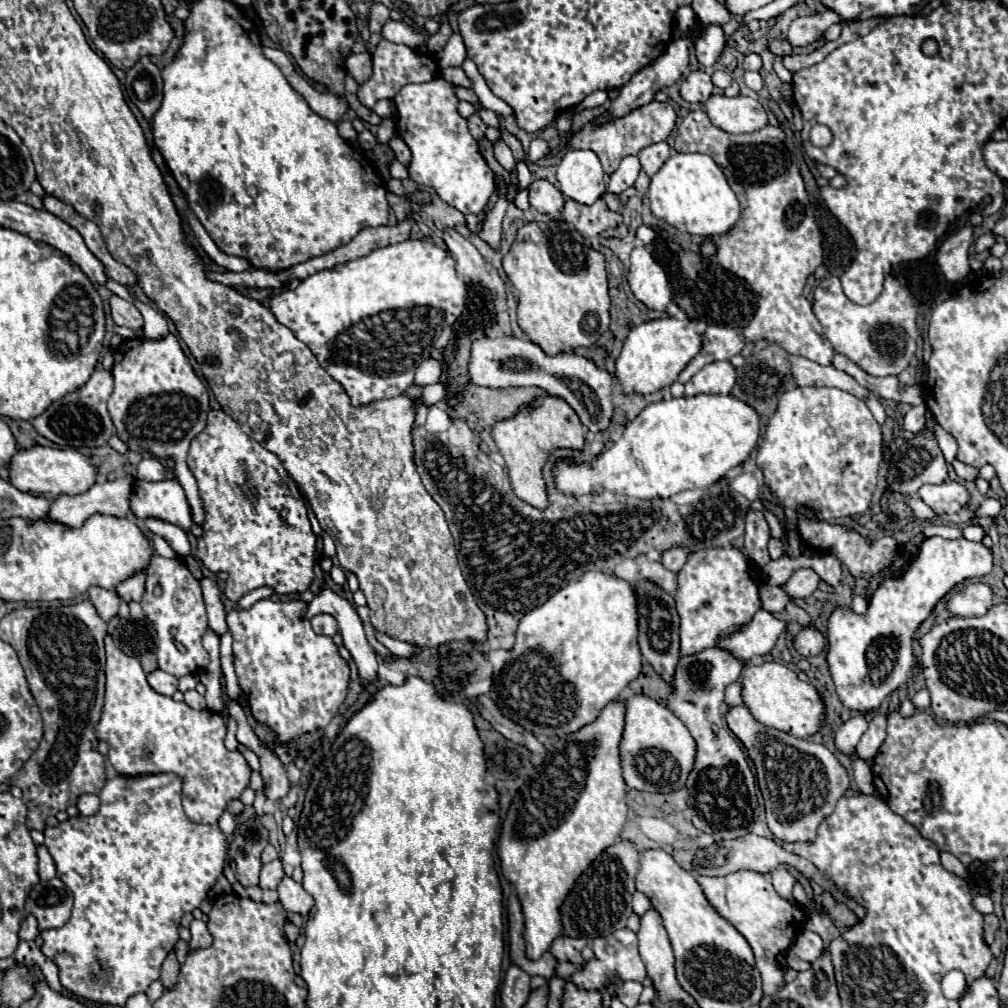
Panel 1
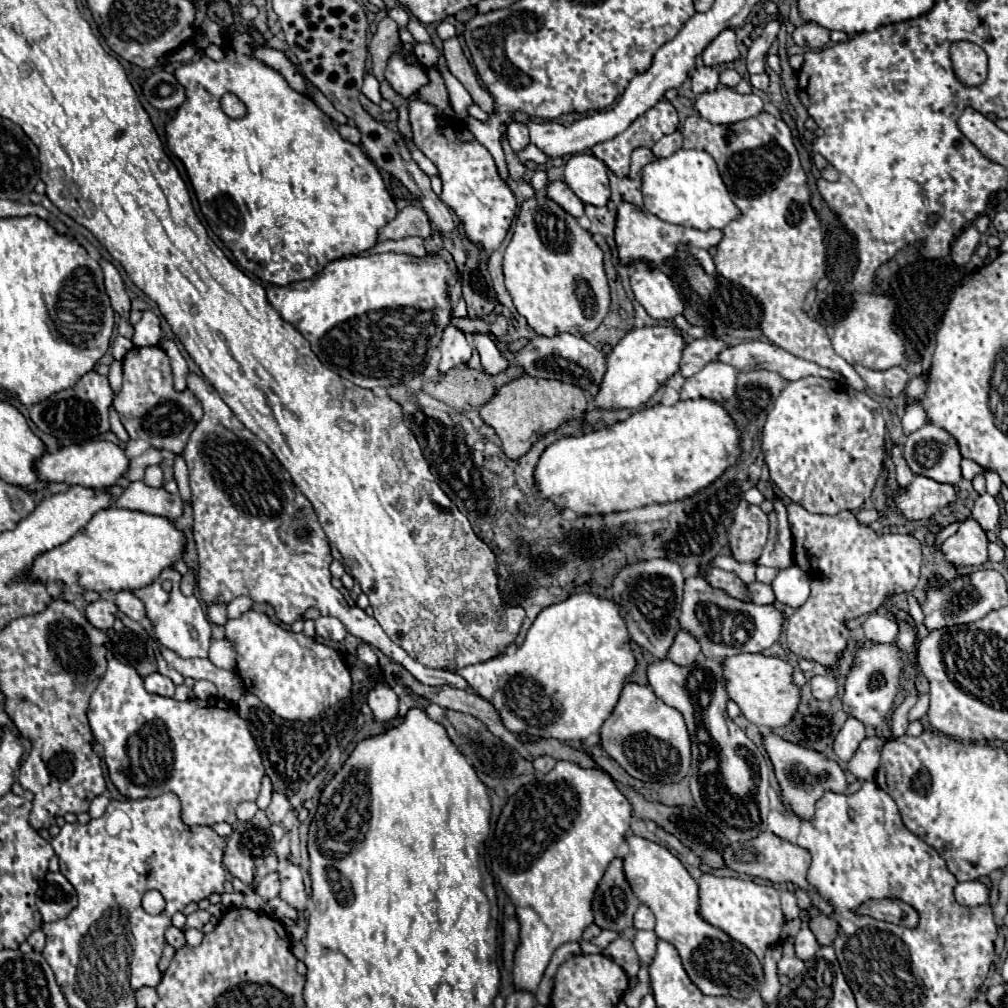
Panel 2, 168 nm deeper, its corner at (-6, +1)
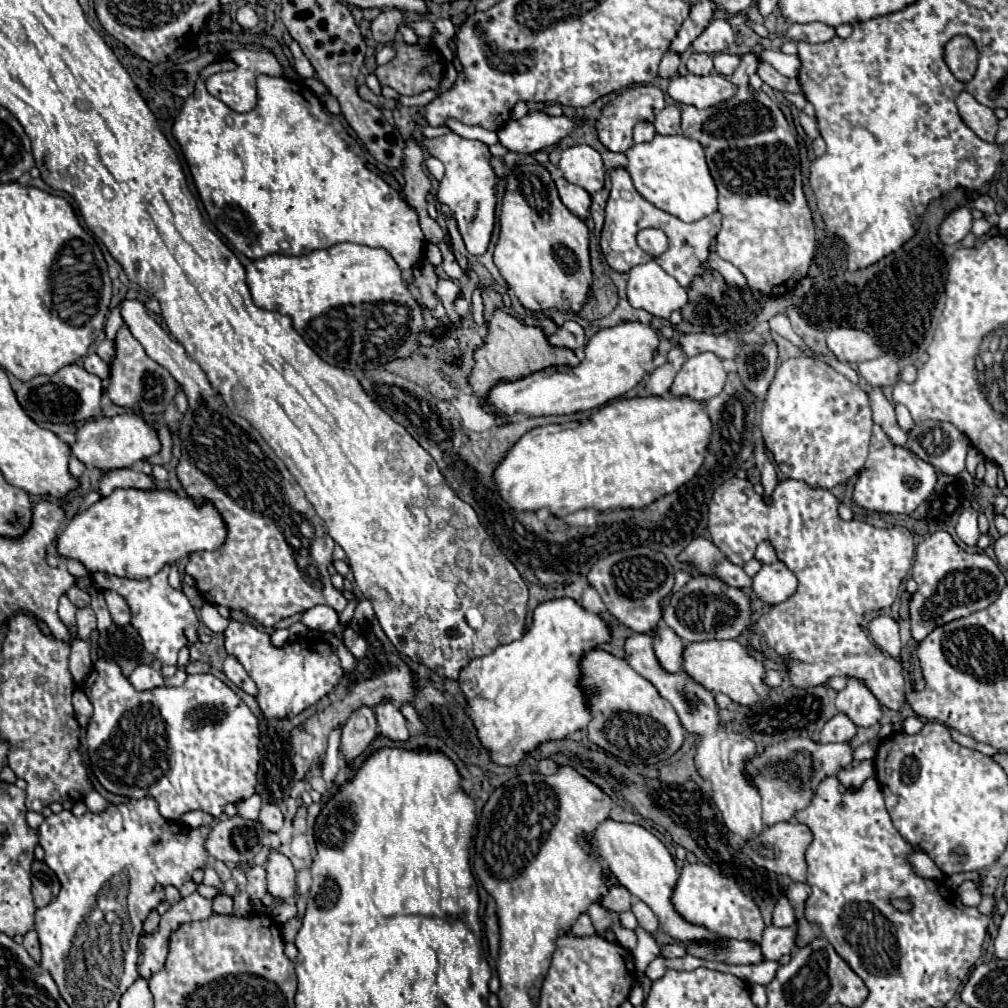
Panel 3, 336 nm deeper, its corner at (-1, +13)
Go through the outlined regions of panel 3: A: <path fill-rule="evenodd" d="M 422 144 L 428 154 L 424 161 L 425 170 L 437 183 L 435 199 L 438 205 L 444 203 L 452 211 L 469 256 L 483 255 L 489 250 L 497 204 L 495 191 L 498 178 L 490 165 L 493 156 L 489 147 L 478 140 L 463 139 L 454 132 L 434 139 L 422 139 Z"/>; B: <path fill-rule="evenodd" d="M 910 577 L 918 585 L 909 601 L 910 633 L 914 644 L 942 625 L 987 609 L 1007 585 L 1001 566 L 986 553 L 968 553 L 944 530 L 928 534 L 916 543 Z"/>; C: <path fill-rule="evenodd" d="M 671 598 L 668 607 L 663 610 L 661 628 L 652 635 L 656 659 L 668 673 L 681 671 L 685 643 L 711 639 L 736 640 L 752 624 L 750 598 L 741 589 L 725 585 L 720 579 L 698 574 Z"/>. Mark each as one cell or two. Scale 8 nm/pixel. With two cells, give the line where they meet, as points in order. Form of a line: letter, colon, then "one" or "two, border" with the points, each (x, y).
A: two, border (428, 155), (435, 156), (443, 165), (444, 174), (438, 183)
B: one
C: two, border (662, 624), (666, 625), (686, 642)

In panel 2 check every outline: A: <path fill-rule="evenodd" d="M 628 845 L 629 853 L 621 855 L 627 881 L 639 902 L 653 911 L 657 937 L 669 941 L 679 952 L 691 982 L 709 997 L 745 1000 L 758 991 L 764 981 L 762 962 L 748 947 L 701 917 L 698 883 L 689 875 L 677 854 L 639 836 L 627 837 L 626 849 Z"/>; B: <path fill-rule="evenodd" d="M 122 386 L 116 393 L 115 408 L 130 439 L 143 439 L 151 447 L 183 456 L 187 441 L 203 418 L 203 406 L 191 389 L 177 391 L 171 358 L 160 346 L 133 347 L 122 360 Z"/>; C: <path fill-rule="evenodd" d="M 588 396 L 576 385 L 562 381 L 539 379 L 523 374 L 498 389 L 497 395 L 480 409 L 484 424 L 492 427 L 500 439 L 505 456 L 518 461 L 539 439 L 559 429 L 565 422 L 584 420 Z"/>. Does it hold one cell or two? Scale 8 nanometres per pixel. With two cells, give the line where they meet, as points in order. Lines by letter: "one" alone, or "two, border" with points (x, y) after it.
A: one
B: one
C: one

